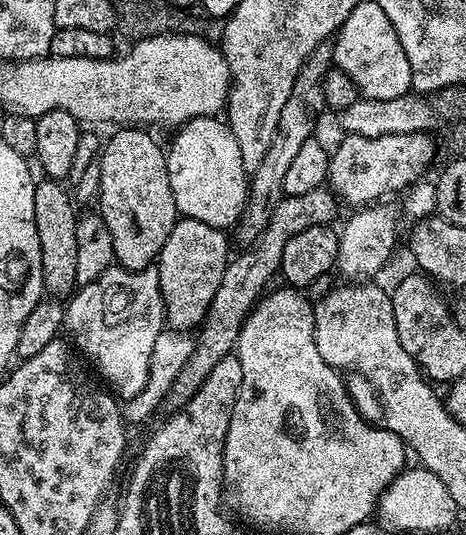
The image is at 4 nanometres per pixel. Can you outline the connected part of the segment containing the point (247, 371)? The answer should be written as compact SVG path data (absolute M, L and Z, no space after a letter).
M269 289L253 305L240 330L242 384L224 441L222 490L226 502L237 515L243 510L375 511L381 493L405 469L405 444L393 430L371 426L356 411L343 377L322 360L318 344L314 344L313 303L299 289L283 289Z

